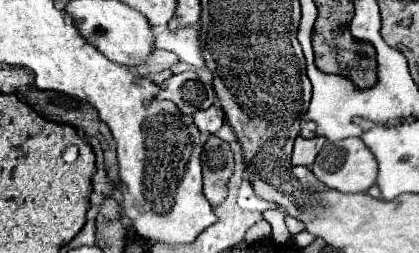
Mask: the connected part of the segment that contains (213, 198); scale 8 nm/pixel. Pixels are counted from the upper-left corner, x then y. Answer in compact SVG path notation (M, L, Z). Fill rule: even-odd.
M209 135L203 147L201 163L203 163L203 193L207 201L213 207L217 207L227 197L227 183L235 167L235 159L229 143L217 139L215 135Z

